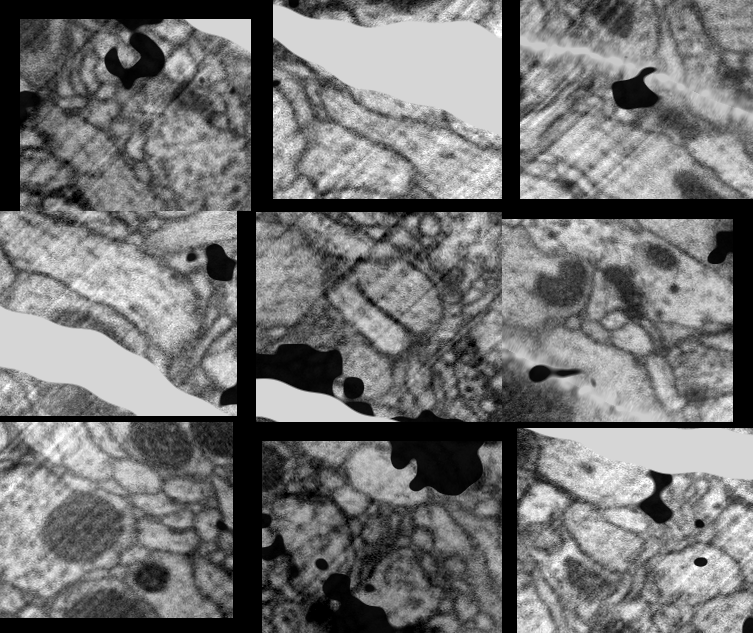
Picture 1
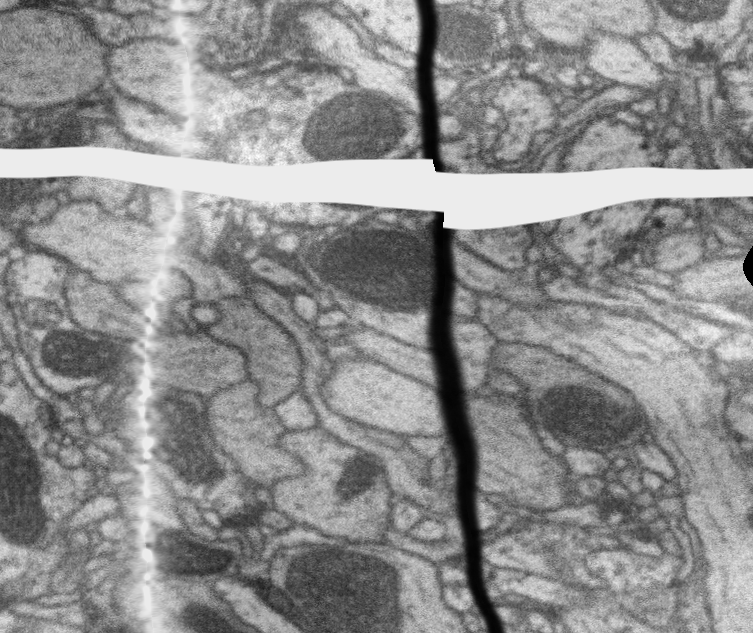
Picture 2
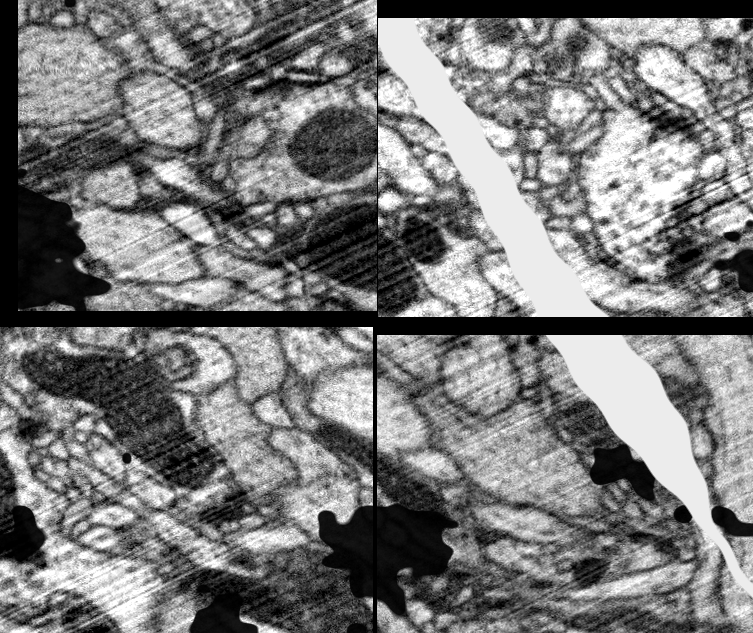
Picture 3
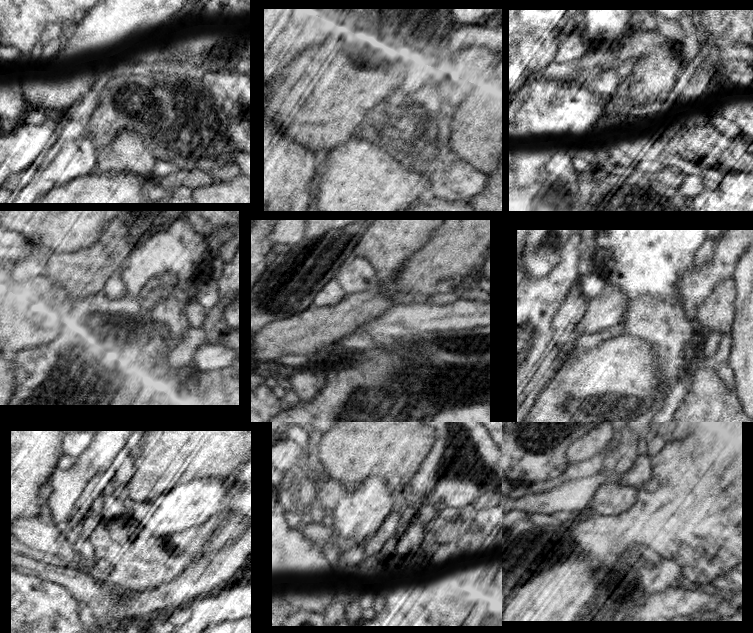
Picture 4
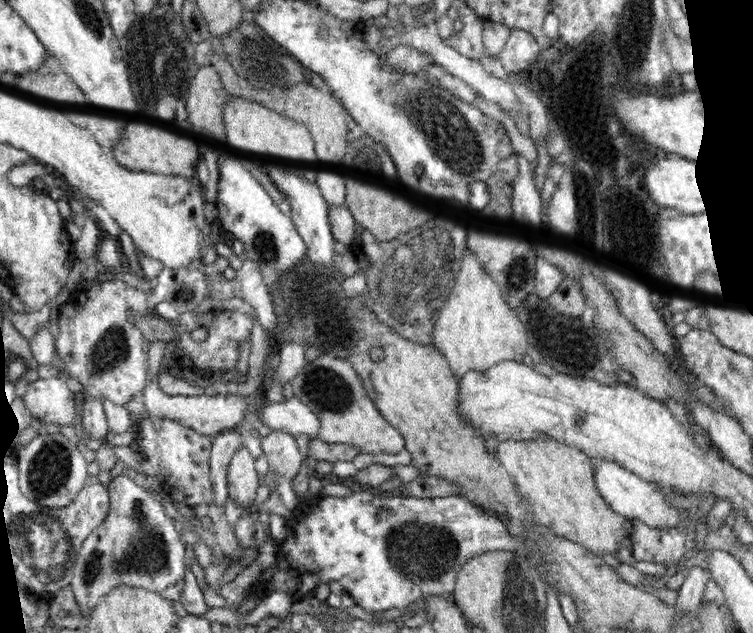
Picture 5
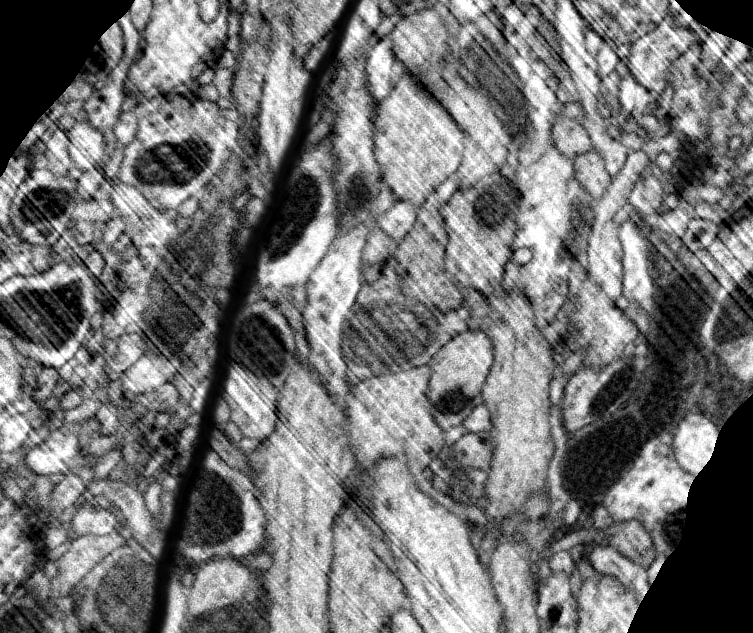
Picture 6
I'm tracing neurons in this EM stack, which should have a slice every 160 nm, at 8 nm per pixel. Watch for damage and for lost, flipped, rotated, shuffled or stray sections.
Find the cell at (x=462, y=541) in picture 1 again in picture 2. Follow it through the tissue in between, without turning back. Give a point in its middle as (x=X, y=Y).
(x=611, y=96)

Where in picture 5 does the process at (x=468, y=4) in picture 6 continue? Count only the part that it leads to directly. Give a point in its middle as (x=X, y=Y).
(x=223, y=12)

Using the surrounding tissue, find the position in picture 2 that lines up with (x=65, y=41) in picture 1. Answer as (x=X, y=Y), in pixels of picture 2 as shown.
(x=518, y=451)

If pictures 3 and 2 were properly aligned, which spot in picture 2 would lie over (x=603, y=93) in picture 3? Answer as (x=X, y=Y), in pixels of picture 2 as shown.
(x=570, y=87)

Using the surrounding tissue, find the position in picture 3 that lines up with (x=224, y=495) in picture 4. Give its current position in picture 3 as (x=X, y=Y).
(x=523, y=527)

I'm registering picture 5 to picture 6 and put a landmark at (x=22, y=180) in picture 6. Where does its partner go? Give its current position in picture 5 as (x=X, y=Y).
(x=18, y=474)

